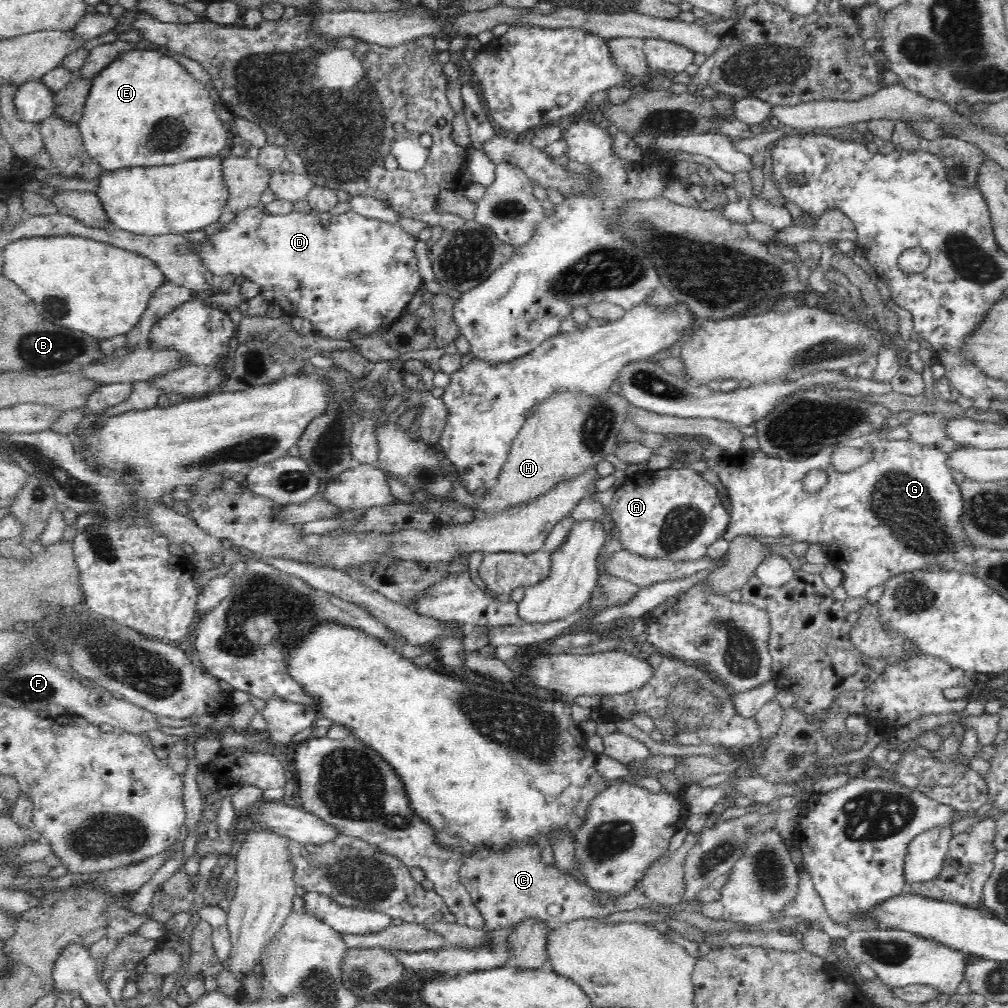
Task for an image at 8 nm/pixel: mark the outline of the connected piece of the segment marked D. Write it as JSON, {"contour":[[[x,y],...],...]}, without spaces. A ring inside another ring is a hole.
{"contour":[[[248,207],[242,210],[242,212],[236,213],[234,220],[223,224],[223,228],[219,232],[207,236],[204,242],[198,243],[198,249],[200,249],[202,257],[204,257],[206,267],[208,267],[214,275],[222,277],[228,274],[232,274],[235,277],[238,275],[245,276],[247,280],[260,284],[262,287],[262,296],[270,303],[276,303],[278,306],[281,306],[284,316],[288,318],[294,316],[308,318],[313,326],[313,330],[316,330],[318,335],[324,334],[324,336],[330,336],[330,338],[336,340],[346,341],[348,332],[352,329],[357,330],[360,336],[370,336],[370,334],[376,334],[376,332],[381,333],[402,316],[402,312],[406,310],[406,306],[410,304],[410,300],[414,298],[414,294],[423,286],[420,266],[418,266],[418,258],[416,258],[416,252],[413,251],[418,240],[418,236],[414,238],[400,226],[400,223],[381,221],[374,217],[366,217],[353,211],[332,215],[331,224],[325,228],[320,221],[320,217],[312,216],[311,213],[306,214],[304,212],[290,211],[285,215],[272,215],[266,210],[260,211],[258,207]]]}

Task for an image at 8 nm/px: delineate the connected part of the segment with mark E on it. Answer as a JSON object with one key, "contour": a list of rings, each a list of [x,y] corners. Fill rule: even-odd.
{"contour":[[[132,50],[121,55],[104,71],[92,77],[92,88],[79,120],[85,150],[106,171],[132,167],[159,167],[185,160],[219,155],[228,129],[216,114],[210,93],[174,58],[157,51]]]}

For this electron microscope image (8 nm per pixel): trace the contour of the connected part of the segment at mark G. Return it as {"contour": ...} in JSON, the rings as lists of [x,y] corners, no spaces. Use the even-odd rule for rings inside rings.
{"contour":[[[872,430],[869,434],[865,436],[858,436],[852,439],[848,439],[844,442],[844,446],[852,446],[854,448],[864,448],[864,446],[870,446],[874,448],[874,459],[864,466],[860,466],[857,470],[852,470],[851,472],[839,472],[834,468],[831,462],[831,457],[833,452],[838,447],[836,445],[826,446],[825,448],[818,449],[818,452],[812,453],[810,456],[804,458],[804,460],[784,460],[782,458],[769,456],[762,449],[758,449],[755,452],[740,451],[737,454],[730,454],[730,452],[725,452],[722,457],[720,464],[716,464],[715,468],[708,466],[708,462],[696,462],[696,464],[691,462],[678,462],[673,461],[670,464],[670,468],[678,469],[690,469],[699,475],[704,474],[706,470],[716,470],[718,477],[720,477],[721,484],[725,486],[728,492],[729,499],[732,503],[732,513],[731,521],[729,524],[728,531],[723,537],[732,543],[732,540],[737,540],[740,536],[752,536],[752,537],[777,537],[777,536],[787,536],[793,541],[798,542],[820,542],[825,546],[828,546],[828,558],[830,561],[834,562],[836,566],[842,570],[844,573],[844,582],[842,582],[842,587],[846,590],[848,598],[864,598],[866,593],[870,588],[875,586],[880,586],[885,580],[888,580],[891,576],[896,576],[896,574],[908,571],[917,570],[940,570],[946,572],[959,572],[959,574],[970,574],[974,575],[978,572],[978,565],[976,565],[976,552],[977,546],[975,546],[975,541],[971,540],[967,530],[964,529],[964,523],[962,523],[962,516],[964,516],[964,497],[962,497],[962,491],[960,490],[960,485],[954,482],[954,473],[951,470],[950,453],[944,452],[942,449],[936,449],[933,446],[925,446],[924,444],[919,444],[918,442],[913,442],[910,439],[906,440],[888,440],[882,430]],[[810,470],[826,470],[829,475],[828,485],[824,486],[818,494],[808,494],[804,492],[801,481],[804,480],[804,476],[810,472]]]}

